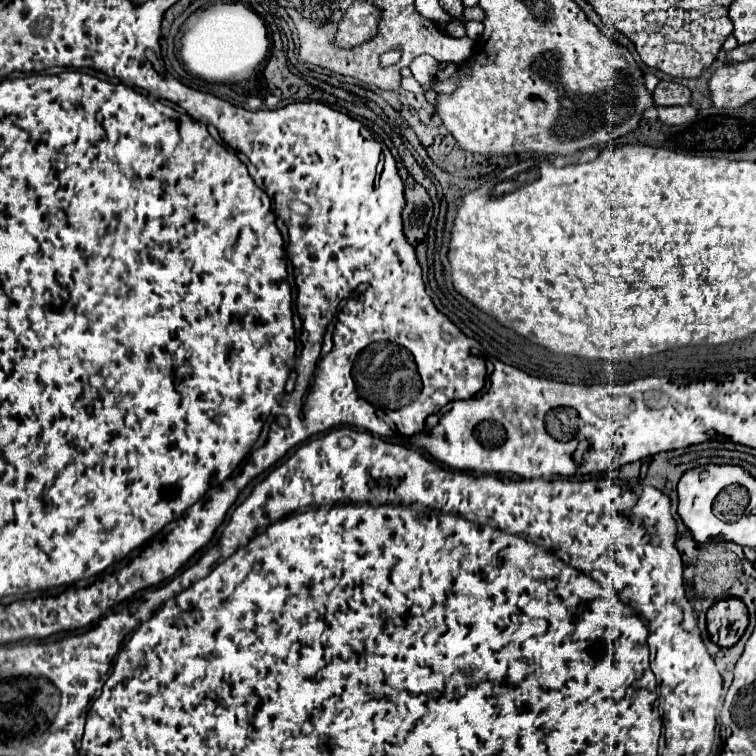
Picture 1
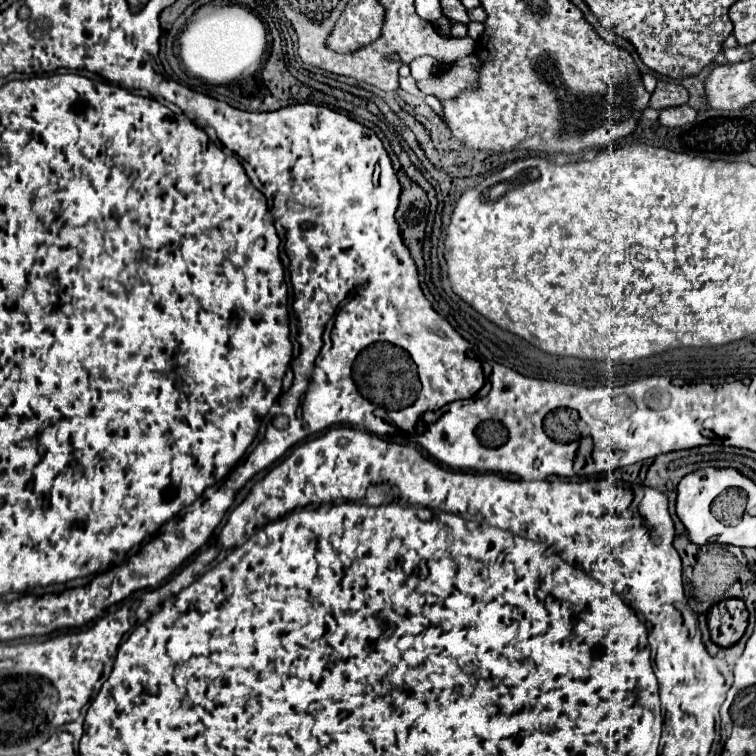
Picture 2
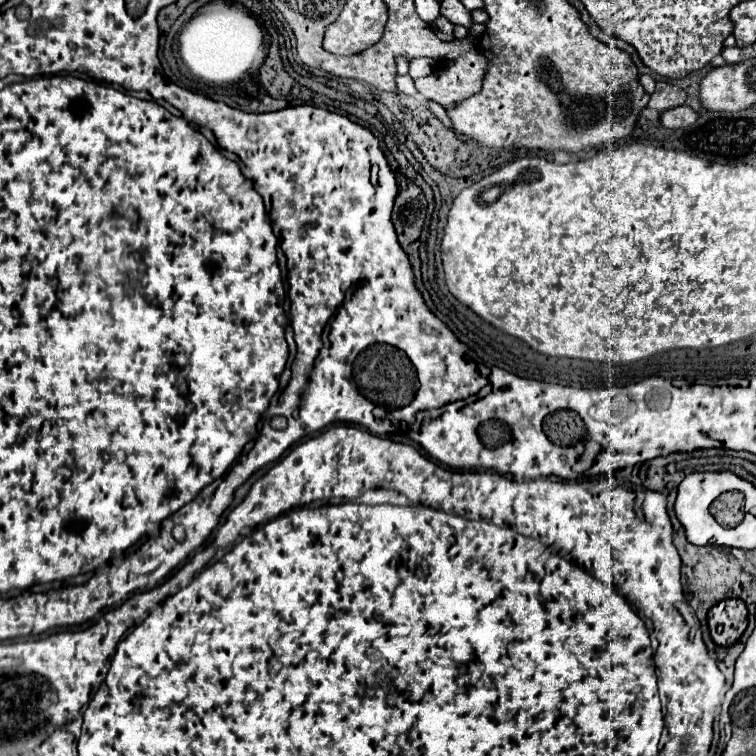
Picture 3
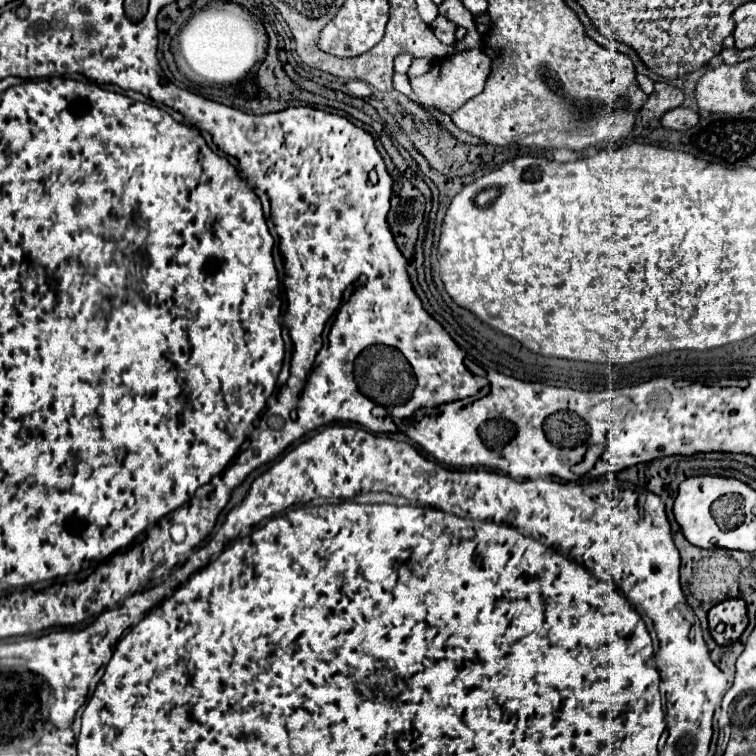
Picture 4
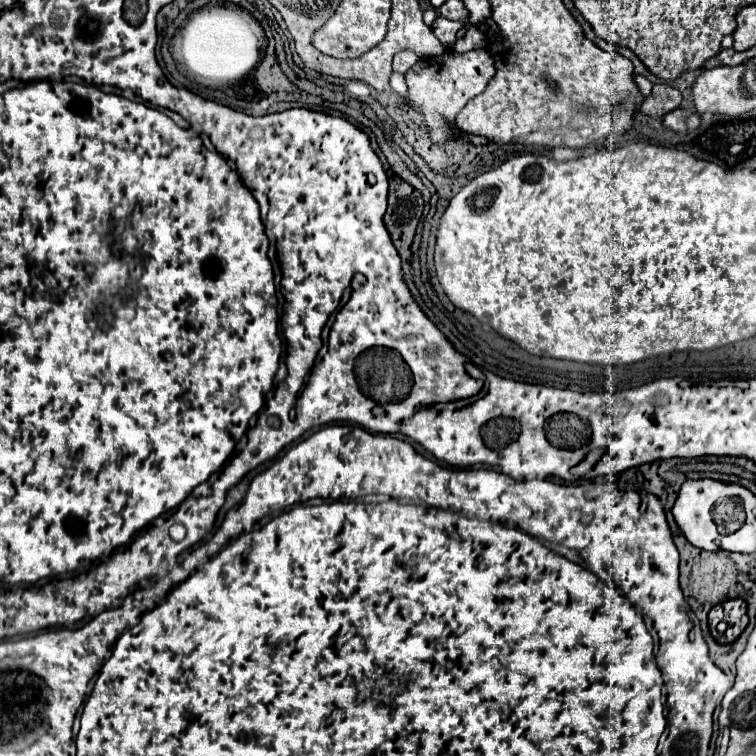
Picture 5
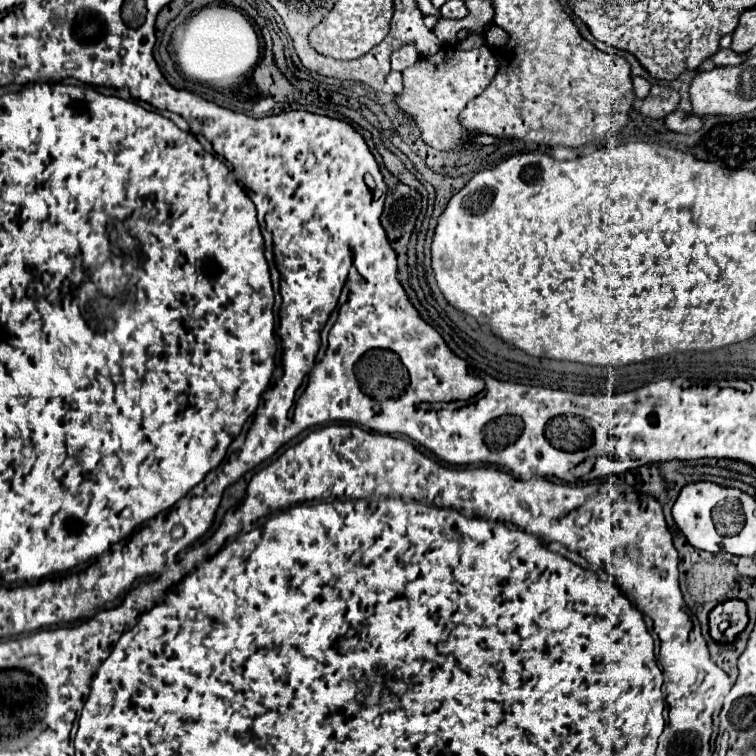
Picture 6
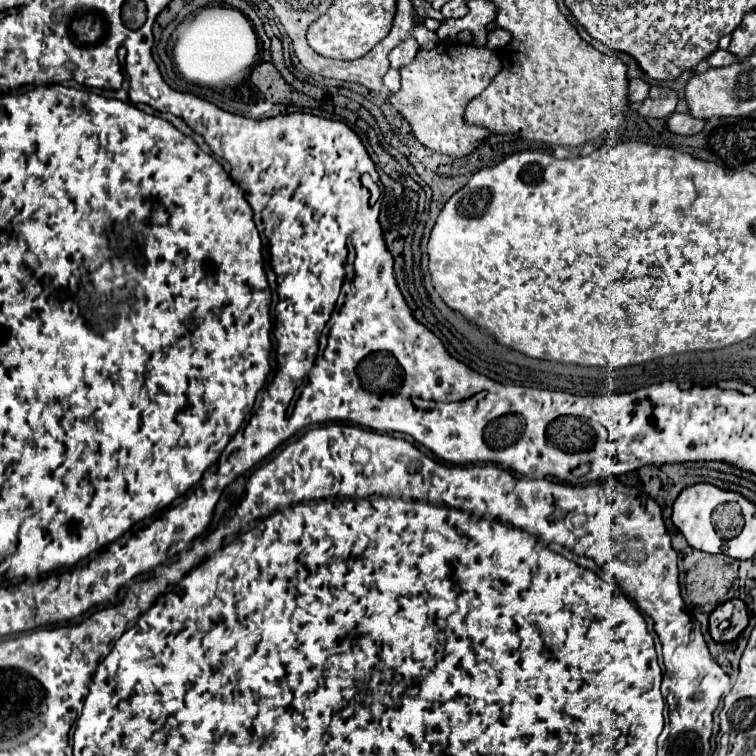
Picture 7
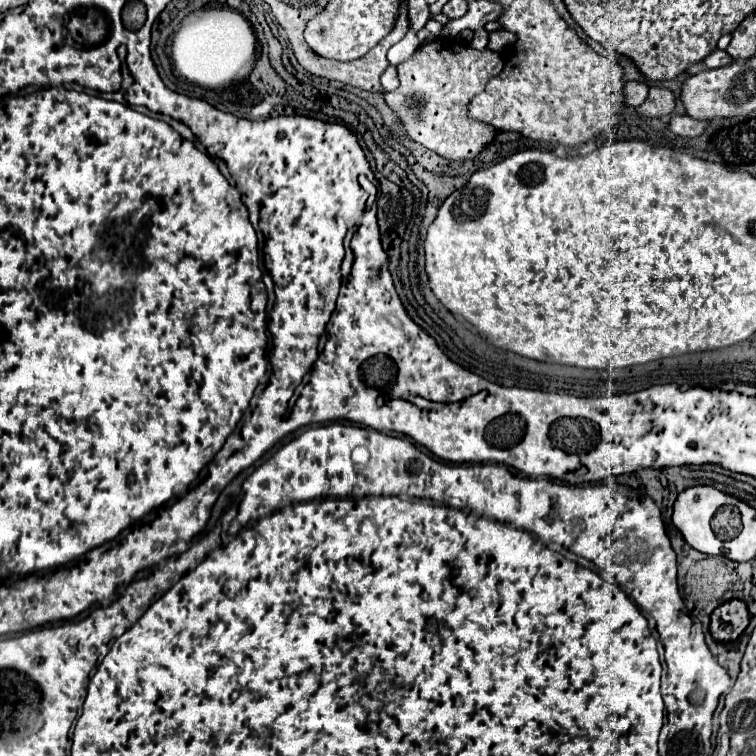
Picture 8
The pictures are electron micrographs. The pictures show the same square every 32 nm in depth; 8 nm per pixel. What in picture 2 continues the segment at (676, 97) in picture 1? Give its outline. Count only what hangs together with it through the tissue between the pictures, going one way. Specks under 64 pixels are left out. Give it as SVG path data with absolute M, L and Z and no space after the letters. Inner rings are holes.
M658 80L656 90L652 92L652 98L650 98L650 106L656 110L670 108L670 106L682 106L688 102L688 96L690 94L682 84Z

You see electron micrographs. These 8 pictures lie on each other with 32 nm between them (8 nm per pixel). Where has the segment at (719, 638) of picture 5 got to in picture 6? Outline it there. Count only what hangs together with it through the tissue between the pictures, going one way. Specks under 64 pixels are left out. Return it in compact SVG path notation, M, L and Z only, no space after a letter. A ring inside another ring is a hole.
M726 600L710 612L710 636L716 642L734 642L746 624L748 614L744 600Z

